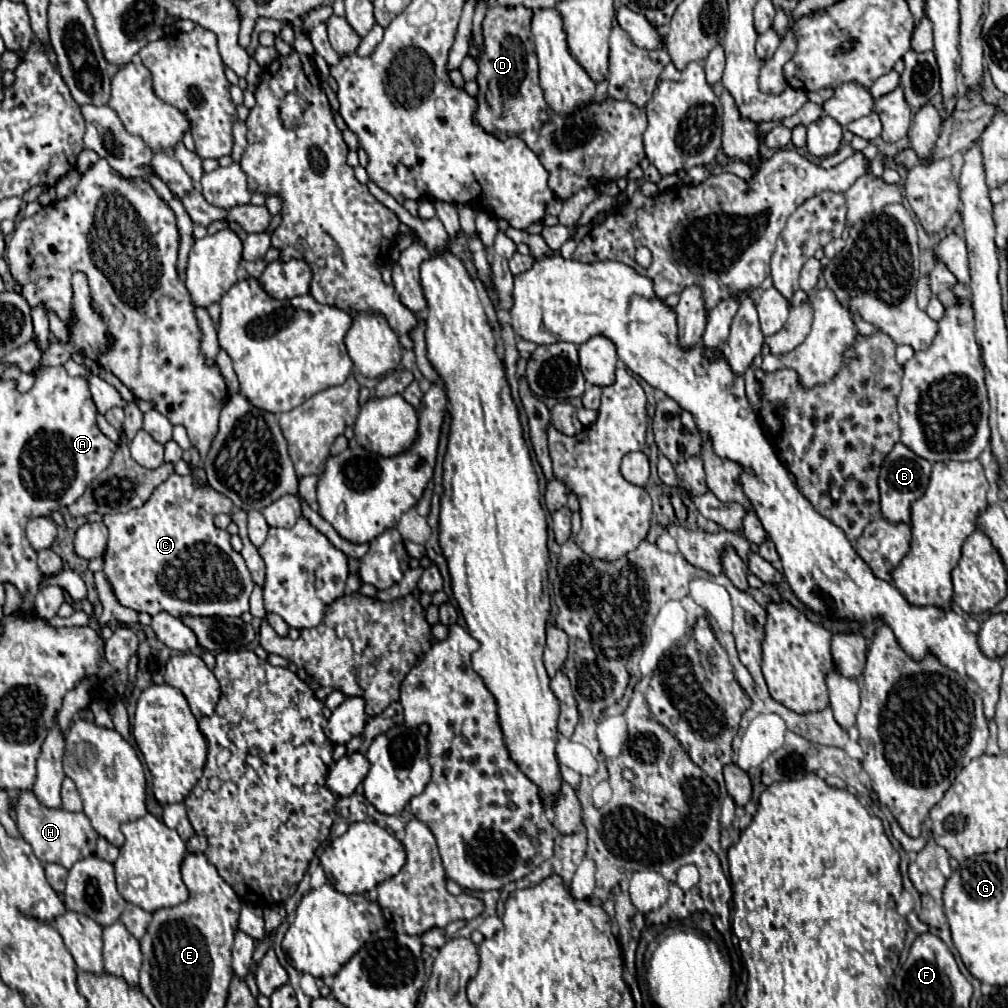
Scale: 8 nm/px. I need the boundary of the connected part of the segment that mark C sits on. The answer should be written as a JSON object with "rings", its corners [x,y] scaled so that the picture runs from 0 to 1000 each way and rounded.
{"rings":[[[192,464],[185,472],[177,472],[175,468],[171,472],[167,472],[167,476],[163,476],[163,480],[159,480],[155,484],[155,488],[151,488],[151,492],[147,494],[147,498],[143,502],[127,506],[123,510],[119,510],[119,508],[105,510],[103,520],[109,526],[109,532],[107,532],[107,542],[105,542],[105,550],[103,550],[103,569],[111,579],[115,595],[125,603],[131,603],[135,607],[147,607],[149,611],[153,611],[157,607],[167,607],[175,613],[181,613],[185,609],[187,611],[218,611],[218,613],[220,611],[240,611],[246,605],[246,593],[248,593],[248,587],[252,583],[252,577],[250,577],[250,571],[244,563],[242,554],[234,546],[230,546],[228,530],[224,526],[218,526],[212,522],[212,512],[216,508],[230,508],[230,504],[232,504],[232,500],[230,500],[230,496],[226,496],[226,492],[218,492],[218,488],[214,488],[210,482],[206,482],[204,472],[202,472],[202,464]]]}

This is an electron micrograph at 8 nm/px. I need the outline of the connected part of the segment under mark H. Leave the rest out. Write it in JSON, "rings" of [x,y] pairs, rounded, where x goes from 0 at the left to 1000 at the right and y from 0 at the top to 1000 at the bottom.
{"rings":[[[28,784],[20,786],[18,798],[16,798],[16,817],[18,817],[18,823],[20,823],[22,831],[32,837],[34,847],[42,857],[52,855],[52,857],[60,857],[65,863],[69,863],[73,855],[95,847],[97,825],[91,821],[89,813],[83,808],[44,802],[36,794],[36,790]]]}

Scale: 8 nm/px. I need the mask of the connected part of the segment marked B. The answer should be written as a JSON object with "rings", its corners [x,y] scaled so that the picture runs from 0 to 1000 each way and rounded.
{"rings":[[[889,440],[885,448],[877,454],[875,464],[873,464],[873,474],[871,474],[871,484],[873,484],[873,510],[877,516],[891,520],[903,520],[903,502],[909,498],[913,492],[917,492],[917,484],[921,484],[923,476],[923,466],[925,460],[921,456],[913,456],[903,444],[897,444],[897,440]]]}

